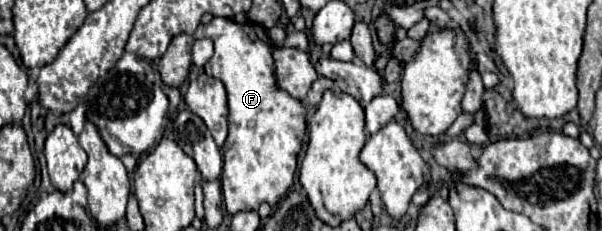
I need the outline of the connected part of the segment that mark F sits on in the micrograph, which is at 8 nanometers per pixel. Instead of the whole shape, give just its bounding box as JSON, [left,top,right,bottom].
[193,17,305,213]

